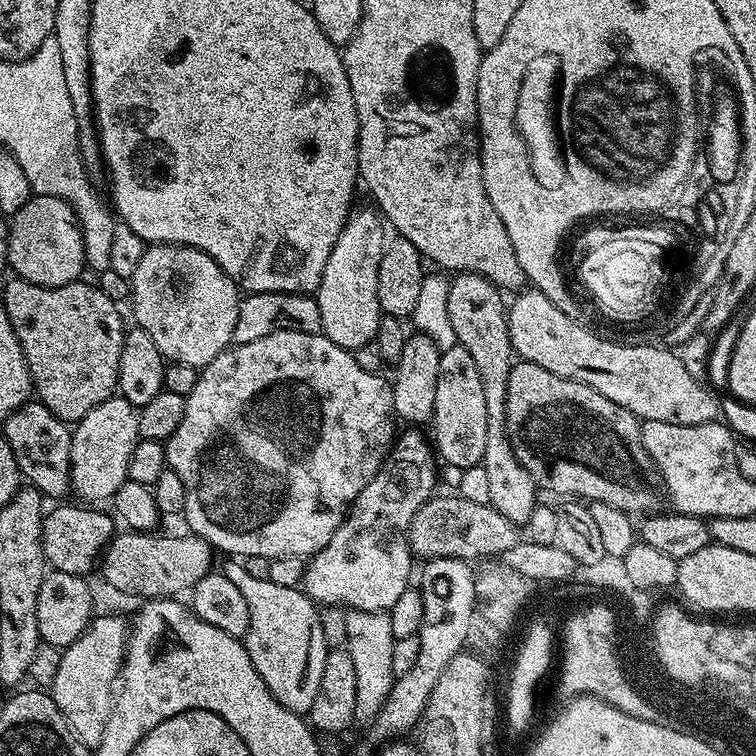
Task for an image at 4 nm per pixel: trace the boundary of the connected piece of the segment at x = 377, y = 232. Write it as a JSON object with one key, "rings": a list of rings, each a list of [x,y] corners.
{"rings":[[[375,207],[359,208],[349,215],[342,234],[338,234],[338,242],[330,250],[330,258],[326,258],[322,282],[314,293],[318,314],[322,314],[320,332],[330,342],[349,350],[367,348],[375,341],[382,315],[378,302],[378,266],[386,243],[386,224]]]}

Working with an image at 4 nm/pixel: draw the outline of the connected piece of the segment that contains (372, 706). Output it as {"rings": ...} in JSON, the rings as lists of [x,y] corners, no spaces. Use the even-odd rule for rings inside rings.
{"rings":[[[349,611],[346,615],[346,645],[350,659],[354,661],[355,693],[354,693],[354,714],[355,723],[364,726],[371,725],[372,719],[382,710],[386,698],[392,689],[392,683],[396,681],[394,674],[393,651],[394,651],[394,630],[390,630],[390,618],[387,612],[354,612]]]}

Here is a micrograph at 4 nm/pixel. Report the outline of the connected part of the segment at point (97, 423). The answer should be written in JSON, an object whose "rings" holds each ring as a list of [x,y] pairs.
{"rings":[[[113,394],[106,398],[106,402],[98,402],[98,406],[94,406],[94,410],[90,410],[90,414],[83,416],[72,428],[70,488],[81,496],[81,501],[107,501],[129,479],[130,454],[134,454],[134,446],[141,439],[139,417],[139,411],[125,396]]]}

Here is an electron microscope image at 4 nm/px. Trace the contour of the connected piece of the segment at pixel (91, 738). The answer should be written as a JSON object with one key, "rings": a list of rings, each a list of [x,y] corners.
{"rings":[[[97,615],[86,631],[70,647],[63,649],[58,675],[50,689],[53,702],[82,746],[95,748],[102,742],[108,716],[114,703],[114,689],[122,676],[124,654],[128,647],[130,624],[120,616]]]}

